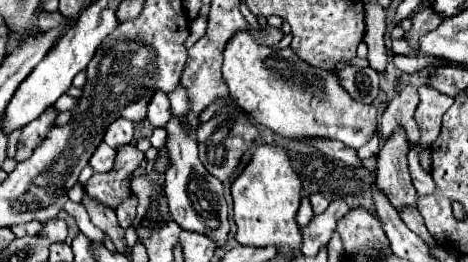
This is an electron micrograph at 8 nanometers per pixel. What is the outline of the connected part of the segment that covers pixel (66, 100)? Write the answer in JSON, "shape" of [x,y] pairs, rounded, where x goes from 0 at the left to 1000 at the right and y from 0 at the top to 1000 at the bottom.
{"shape":[[[135,359],[113,401],[124,427],[156,424],[169,382],[143,359]]]}

